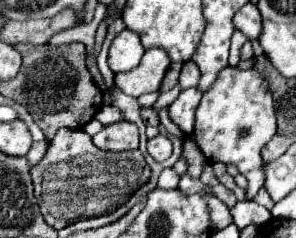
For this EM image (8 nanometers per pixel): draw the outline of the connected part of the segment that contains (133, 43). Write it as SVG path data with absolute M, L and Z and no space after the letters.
M123 30L111 42L111 48L109 48L109 68L115 74L133 70L139 64L143 52L145 50L141 46L139 36L135 32L131 32L131 30Z

